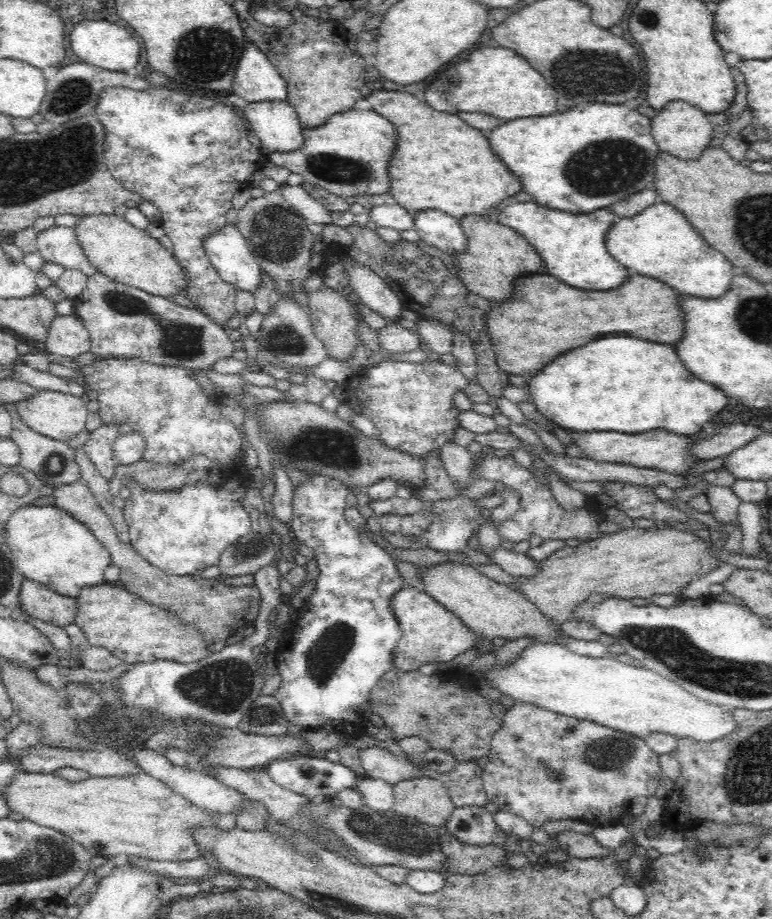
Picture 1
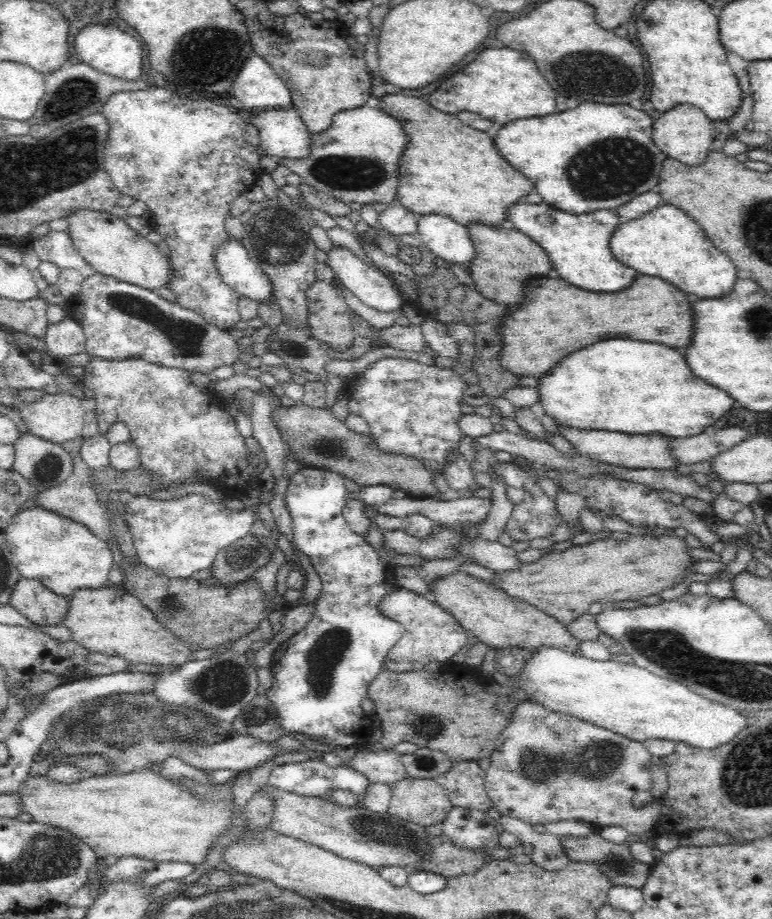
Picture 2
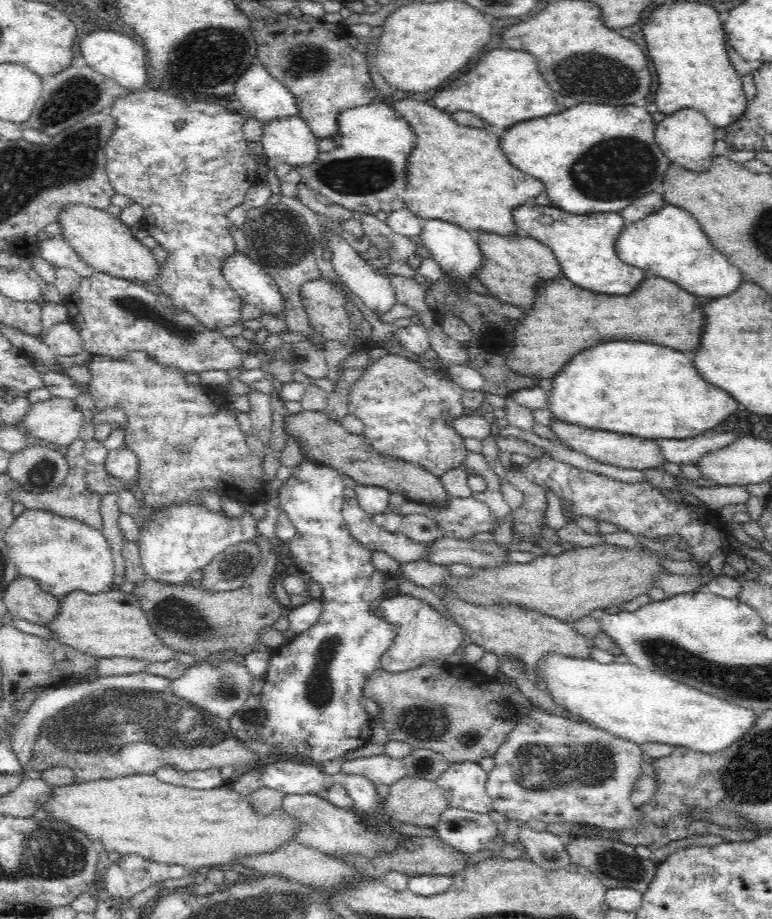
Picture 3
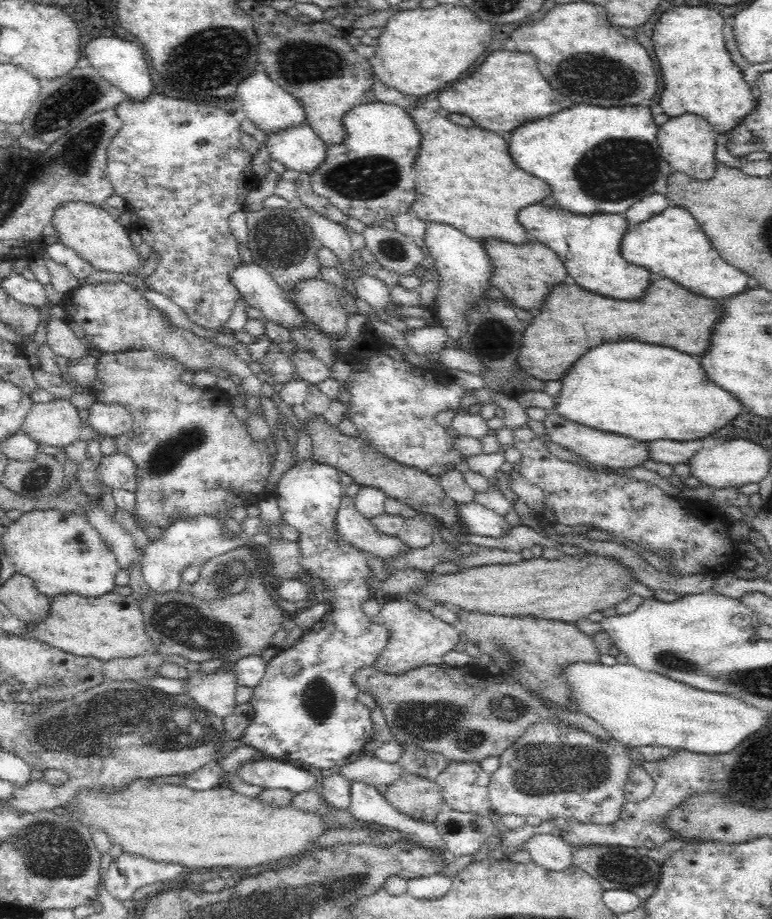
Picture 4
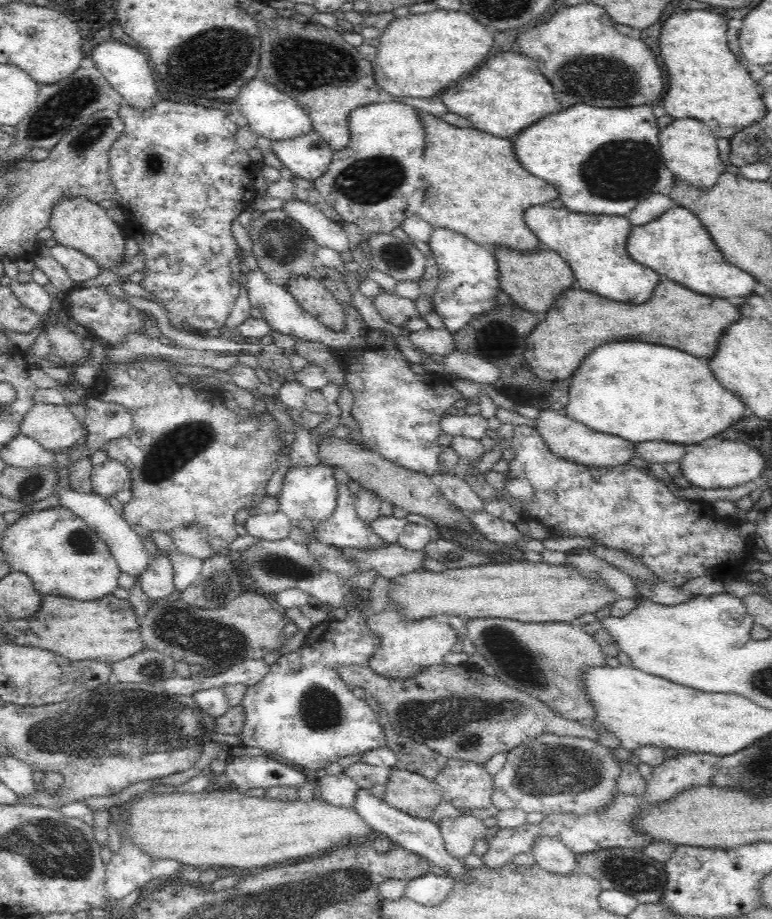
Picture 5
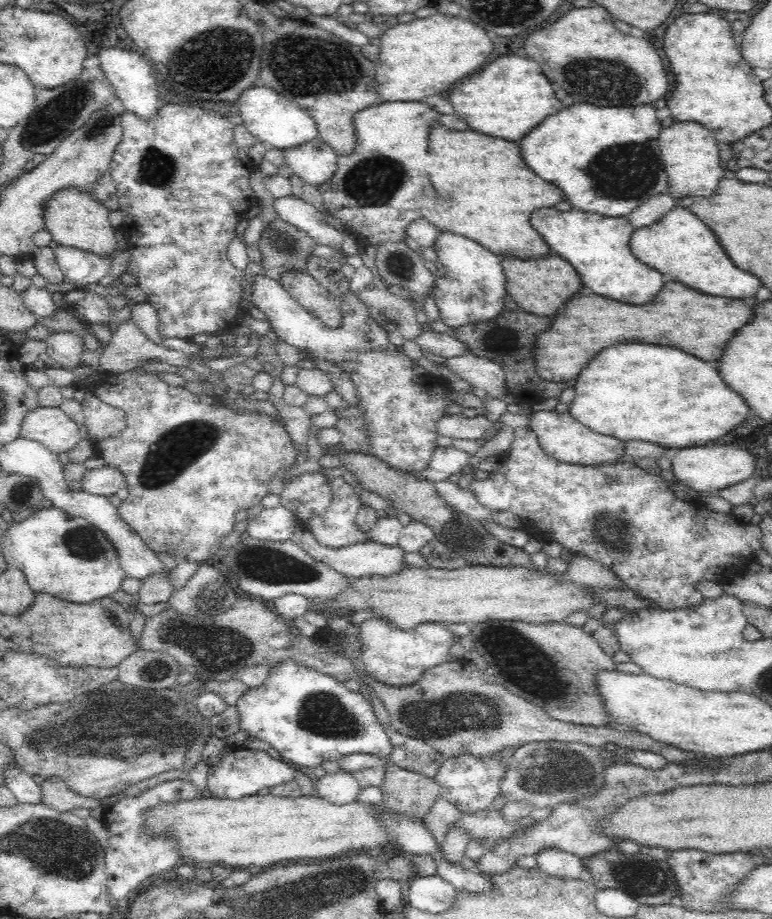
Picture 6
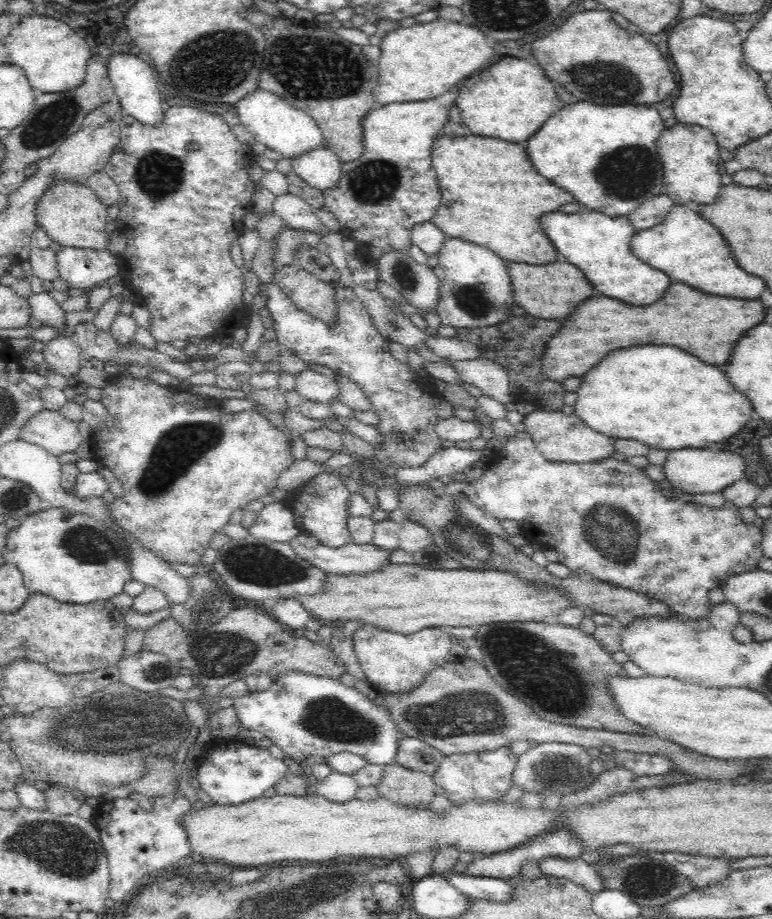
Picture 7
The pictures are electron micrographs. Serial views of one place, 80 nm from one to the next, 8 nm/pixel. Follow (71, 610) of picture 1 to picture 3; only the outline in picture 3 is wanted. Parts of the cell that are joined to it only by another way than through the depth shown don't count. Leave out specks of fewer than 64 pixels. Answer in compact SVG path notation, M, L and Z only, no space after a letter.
M18 575L4 591L7 610L19 619L48 626L60 610L60 597L44 592L36 580Z

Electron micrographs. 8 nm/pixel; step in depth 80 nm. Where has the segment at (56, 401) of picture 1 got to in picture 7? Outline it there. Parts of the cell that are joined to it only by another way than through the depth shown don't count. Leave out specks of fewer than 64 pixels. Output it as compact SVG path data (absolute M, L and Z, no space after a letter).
M46 408L26 420L20 430L20 439L37 444L57 457L64 452L74 452L82 441L76 422Z

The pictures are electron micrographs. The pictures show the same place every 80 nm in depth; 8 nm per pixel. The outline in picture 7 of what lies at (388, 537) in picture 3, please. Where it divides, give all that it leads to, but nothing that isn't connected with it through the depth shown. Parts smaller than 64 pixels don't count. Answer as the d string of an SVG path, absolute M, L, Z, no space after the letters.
M320 474L320 476L311 479L311 490L317 490L321 495L316 497L316 495L304 491L297 497L294 495L291 499L284 498L282 500L293 512L296 526L300 530L314 535L320 541L320 544L327 547L340 548L352 542L347 523L350 517L347 502L351 493L348 491L344 479L331 474Z

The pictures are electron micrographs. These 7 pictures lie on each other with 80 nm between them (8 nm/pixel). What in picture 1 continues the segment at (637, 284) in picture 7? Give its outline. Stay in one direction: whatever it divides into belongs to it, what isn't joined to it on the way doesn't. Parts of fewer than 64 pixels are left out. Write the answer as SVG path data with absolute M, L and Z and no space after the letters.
M532 201L510 204L494 218L499 224L512 228L524 237L542 258L548 274L584 290L612 290L628 278L630 270L620 265L605 248L604 236L616 219L608 207L590 213L573 214L543 208Z

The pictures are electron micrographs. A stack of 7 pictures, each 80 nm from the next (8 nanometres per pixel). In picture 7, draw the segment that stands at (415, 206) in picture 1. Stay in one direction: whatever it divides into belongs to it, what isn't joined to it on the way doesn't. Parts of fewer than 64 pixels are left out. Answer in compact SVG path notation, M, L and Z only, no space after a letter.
M440 132L432 140L432 168L438 174L441 202L430 222L446 236L488 248L505 262L544 265L563 260L546 233L540 229L539 217L546 212L558 211L563 204L568 204L575 198L540 176L526 155L523 144L472 133L450 136Z

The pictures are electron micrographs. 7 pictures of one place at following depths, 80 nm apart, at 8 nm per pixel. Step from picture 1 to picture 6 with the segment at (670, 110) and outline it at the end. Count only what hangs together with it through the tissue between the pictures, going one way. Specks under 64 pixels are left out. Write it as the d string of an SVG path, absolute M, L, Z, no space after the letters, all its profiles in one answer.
M674 120L670 126L661 129L659 147L662 162L670 178L670 195L674 199L689 195L708 197L717 192L726 167L720 161L716 144L718 141L714 134L698 122Z

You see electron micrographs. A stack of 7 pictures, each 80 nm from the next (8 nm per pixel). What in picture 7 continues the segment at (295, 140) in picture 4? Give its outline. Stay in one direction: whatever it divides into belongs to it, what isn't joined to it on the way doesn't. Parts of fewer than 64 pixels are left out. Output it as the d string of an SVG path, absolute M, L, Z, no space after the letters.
M326 146L311 148L288 160L291 170L320 191L332 189L340 181L341 160Z

